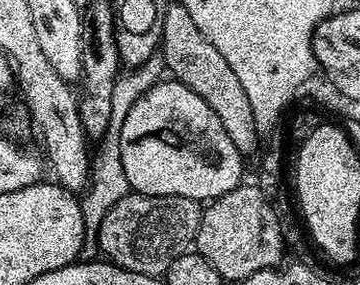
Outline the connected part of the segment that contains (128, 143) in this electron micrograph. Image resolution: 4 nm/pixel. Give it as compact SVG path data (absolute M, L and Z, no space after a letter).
M168 81L154 82L141 98L135 100L123 123L123 170L127 174L129 189L134 194L147 196L187 196L195 199L198 204L223 196L228 190L234 190L242 181L243 157L227 136L219 116L207 103L183 83Z

